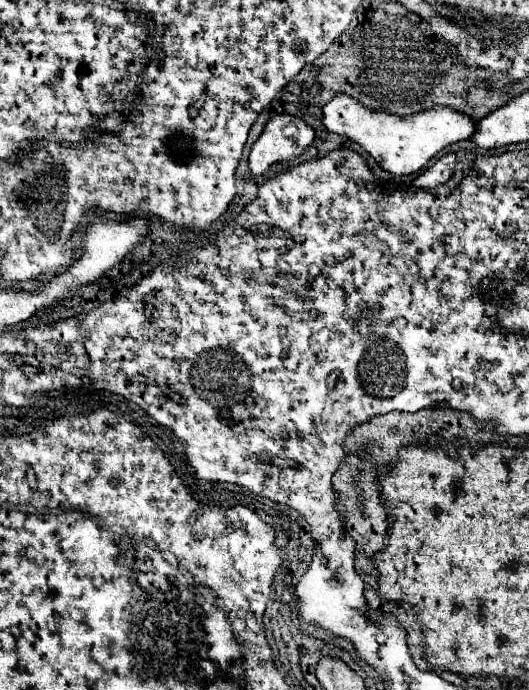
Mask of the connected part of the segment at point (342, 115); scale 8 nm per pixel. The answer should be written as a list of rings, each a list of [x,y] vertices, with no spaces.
[[[338,93],[326,107],[324,107],[324,127],[332,133],[346,135],[350,141],[360,143],[386,171],[394,175],[412,175],[418,173],[440,149],[468,139],[474,133],[476,121],[472,117],[464,115],[462,111],[456,111],[448,105],[434,105],[426,111],[398,117],[392,113],[372,111],[366,109],[358,99]]]

